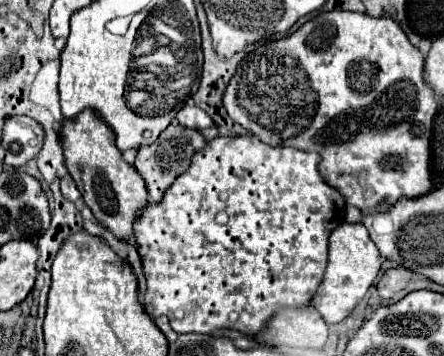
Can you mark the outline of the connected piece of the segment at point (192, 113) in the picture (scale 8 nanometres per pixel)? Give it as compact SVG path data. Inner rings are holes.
M185 105L177 113L177 121L183 127L191 127L191 129L205 129L205 127L211 127L213 125L211 117L207 117L207 113L203 113L203 109L199 109L195 105Z

